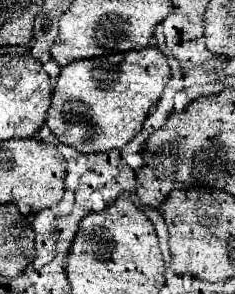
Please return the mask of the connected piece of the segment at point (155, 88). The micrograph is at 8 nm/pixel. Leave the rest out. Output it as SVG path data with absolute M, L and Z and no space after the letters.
M152 47L68 63L58 75L46 125L60 143L72 145L80 153L124 147L142 129L148 109L162 97L168 77L166 57Z

